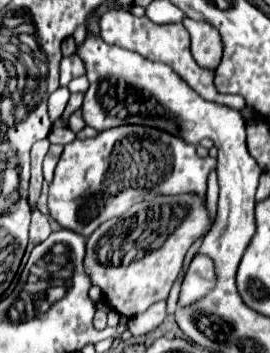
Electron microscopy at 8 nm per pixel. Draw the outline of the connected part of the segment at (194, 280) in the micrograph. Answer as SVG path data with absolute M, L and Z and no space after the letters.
M197 254L185 274L181 294L179 294L179 304L185 306L185 304L205 296L205 292L209 292L209 288L213 288L213 276L215 276L213 260L205 254Z

